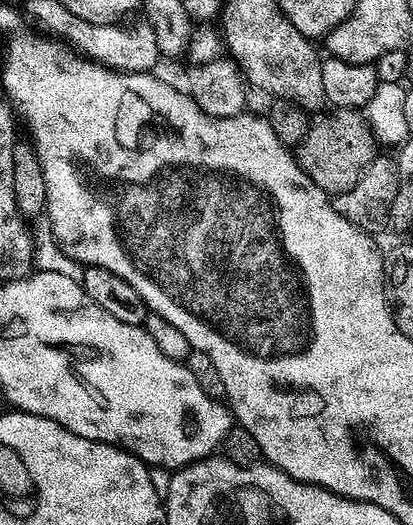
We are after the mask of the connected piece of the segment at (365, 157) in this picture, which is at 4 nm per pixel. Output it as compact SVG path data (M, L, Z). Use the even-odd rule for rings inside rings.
M333 108L325 117L316 117L308 134L295 146L294 156L306 176L323 193L335 195L350 191L366 171L366 167L378 155L378 142L365 114L355 109Z

